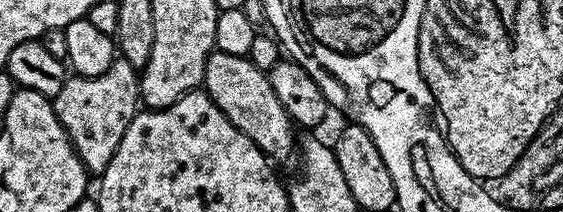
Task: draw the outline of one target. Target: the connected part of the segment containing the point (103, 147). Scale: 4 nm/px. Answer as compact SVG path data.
M117 58L100 76L72 75L53 97L57 118L88 173L101 174L106 170L121 138L125 138L125 130L129 130L129 122L140 111L139 77L129 61Z

